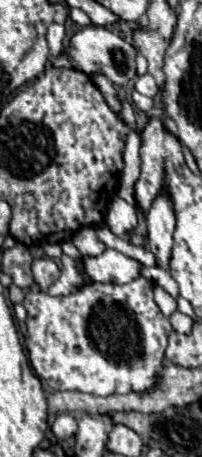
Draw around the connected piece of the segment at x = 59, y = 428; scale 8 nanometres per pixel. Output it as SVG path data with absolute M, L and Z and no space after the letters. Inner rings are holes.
M57 414L57 418L51 424L51 432L59 438L65 440L77 432L77 418L73 414Z

